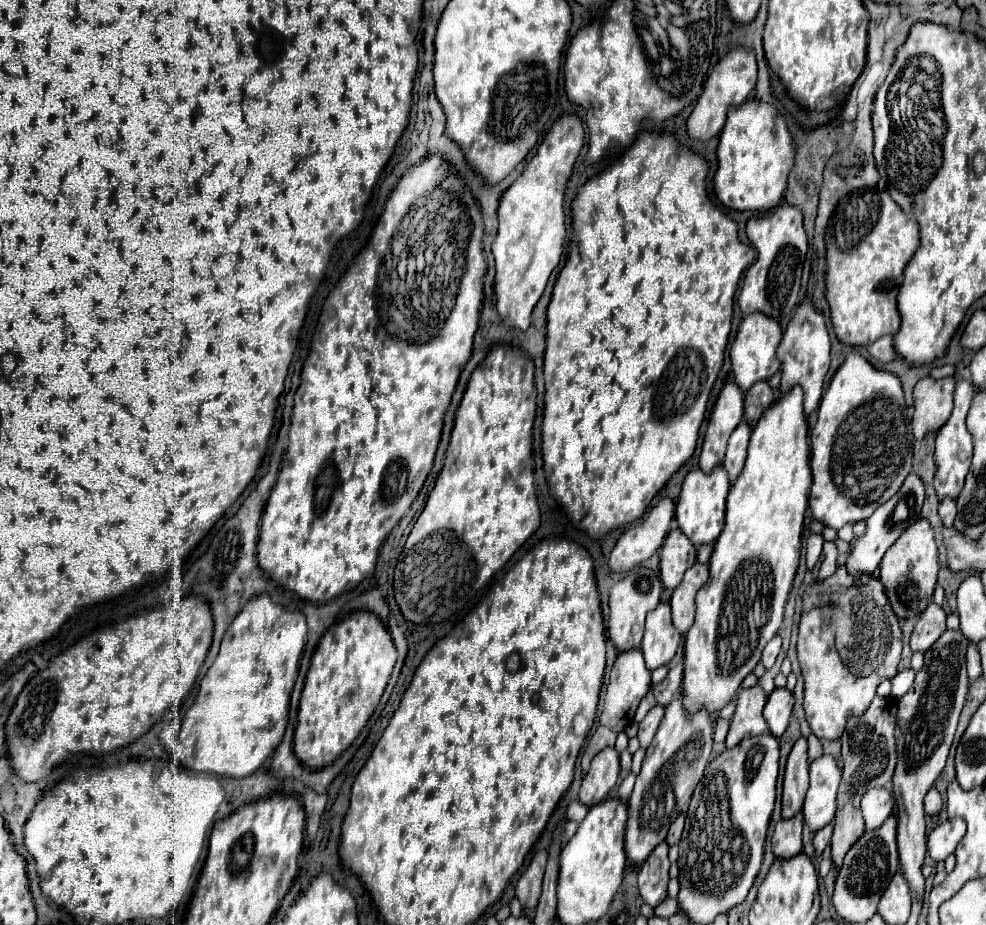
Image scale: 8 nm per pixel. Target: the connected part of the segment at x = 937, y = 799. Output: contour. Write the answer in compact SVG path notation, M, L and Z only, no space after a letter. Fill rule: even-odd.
M931 788L931 790L927 792L927 796L925 796L925 812L927 812L929 816L935 816L935 814L941 812L941 808L943 808L943 798L941 798L941 794L937 792L937 788Z

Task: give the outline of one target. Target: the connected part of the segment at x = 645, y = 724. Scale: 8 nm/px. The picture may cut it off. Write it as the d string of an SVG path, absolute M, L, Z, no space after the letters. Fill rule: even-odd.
M653 706L653 708L647 712L647 716L639 722L639 734L637 734L637 738L639 738L639 744L641 744L643 750L649 748L655 732L657 732L657 728L659 728L661 718L663 718L663 706Z

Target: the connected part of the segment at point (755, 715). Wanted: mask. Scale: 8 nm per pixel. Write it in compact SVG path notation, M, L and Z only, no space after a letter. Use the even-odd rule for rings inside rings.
M759 684L737 694L737 710L727 732L727 748L737 746L747 736L759 736L767 732L767 724L763 720L765 700L767 696Z

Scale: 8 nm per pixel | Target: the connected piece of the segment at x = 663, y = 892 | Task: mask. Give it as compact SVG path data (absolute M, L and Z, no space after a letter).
M663 842L659 844L651 856L643 862L639 872L639 892L645 904L651 908L659 906L667 898L667 884L669 884L669 846Z

